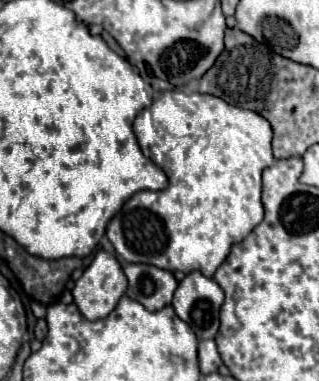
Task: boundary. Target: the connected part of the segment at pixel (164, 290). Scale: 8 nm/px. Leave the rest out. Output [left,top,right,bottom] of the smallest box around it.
[123,264,177,310]

